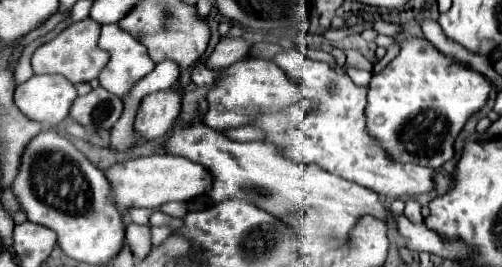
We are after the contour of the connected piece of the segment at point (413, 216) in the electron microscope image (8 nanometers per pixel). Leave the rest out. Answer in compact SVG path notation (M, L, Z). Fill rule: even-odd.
M407 200L405 202L405 216L411 220L411 222L423 222L423 216L421 216L421 204L417 200Z

